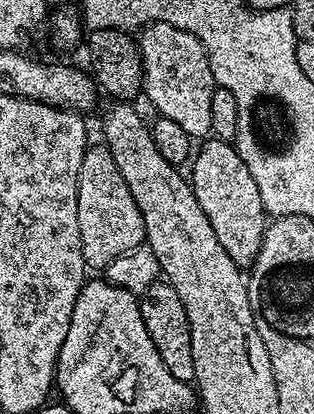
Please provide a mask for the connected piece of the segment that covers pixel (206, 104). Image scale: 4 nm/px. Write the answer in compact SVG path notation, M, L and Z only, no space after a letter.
M169 22L146 25L138 37L143 59L142 91L160 115L171 117L192 138L206 137L212 131L215 75L205 46L193 34Z

